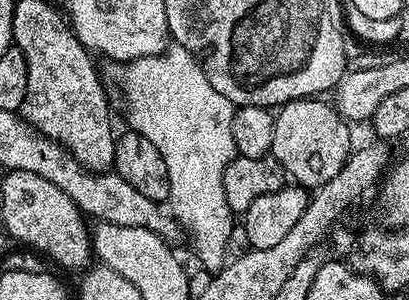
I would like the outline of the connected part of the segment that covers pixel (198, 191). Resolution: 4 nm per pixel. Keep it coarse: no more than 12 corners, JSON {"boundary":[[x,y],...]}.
{"boundary":[[189,50],[115,66],[126,127],[157,146],[170,215],[223,267],[236,105]]}

